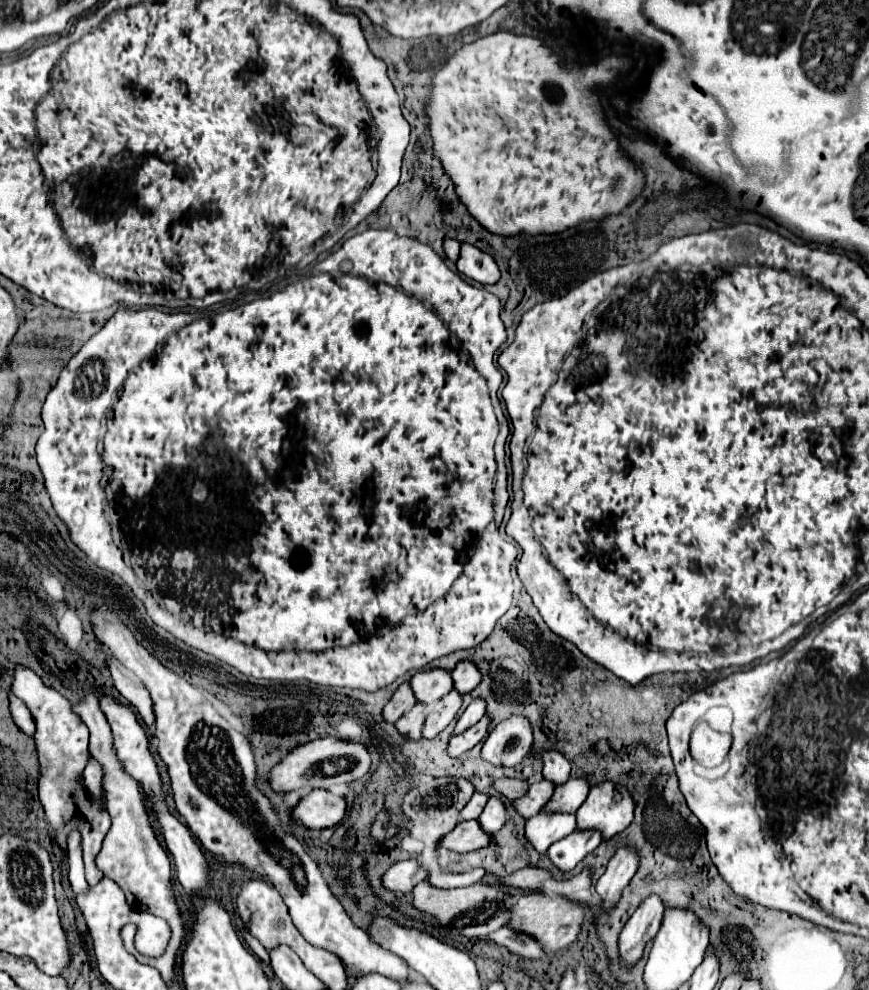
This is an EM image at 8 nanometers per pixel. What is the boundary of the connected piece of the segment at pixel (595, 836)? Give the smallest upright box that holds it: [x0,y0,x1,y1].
[547,831,601,871]

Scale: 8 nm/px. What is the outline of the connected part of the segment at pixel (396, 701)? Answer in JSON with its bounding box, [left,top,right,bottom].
[383,683,417,723]

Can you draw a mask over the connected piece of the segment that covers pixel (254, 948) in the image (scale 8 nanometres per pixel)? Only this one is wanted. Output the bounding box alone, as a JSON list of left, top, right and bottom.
[243,924,271,968]

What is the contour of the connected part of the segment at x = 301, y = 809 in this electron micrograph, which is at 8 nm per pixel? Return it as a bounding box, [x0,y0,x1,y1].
[291,789,345,829]

